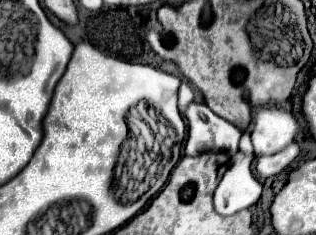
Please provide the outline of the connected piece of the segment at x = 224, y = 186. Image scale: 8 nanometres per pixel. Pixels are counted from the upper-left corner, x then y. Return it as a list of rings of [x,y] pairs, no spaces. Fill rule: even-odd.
[[[237,152],[231,158],[231,166],[223,174],[215,194],[213,206],[221,216],[233,216],[243,208],[251,208],[257,204],[261,196],[261,184],[251,172],[251,154]]]

